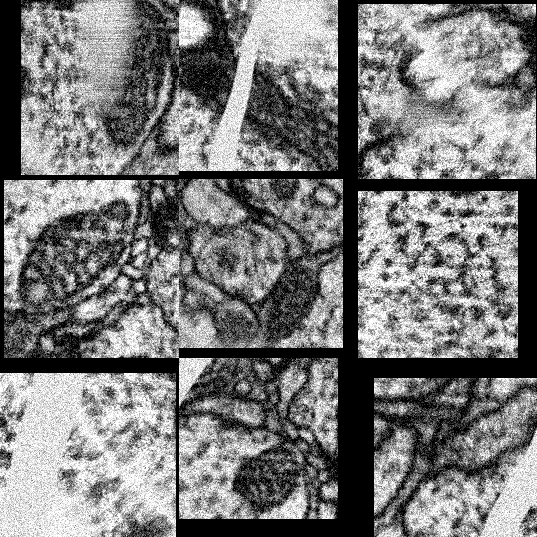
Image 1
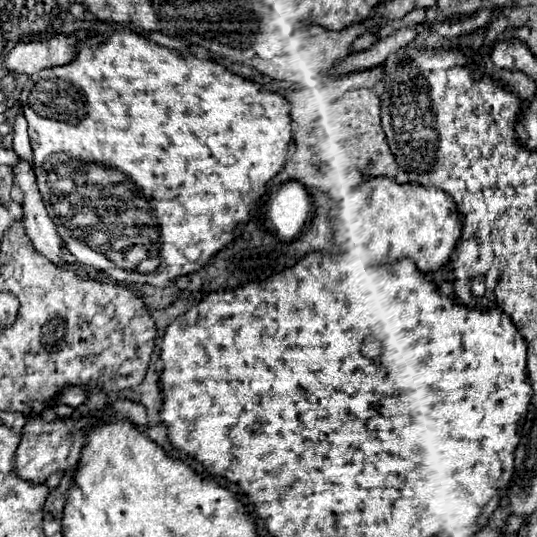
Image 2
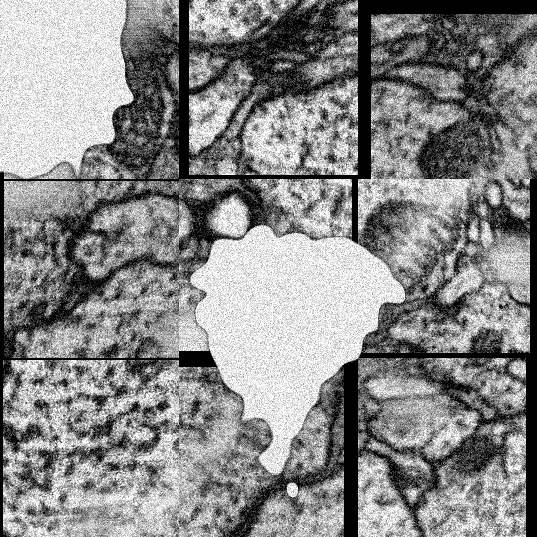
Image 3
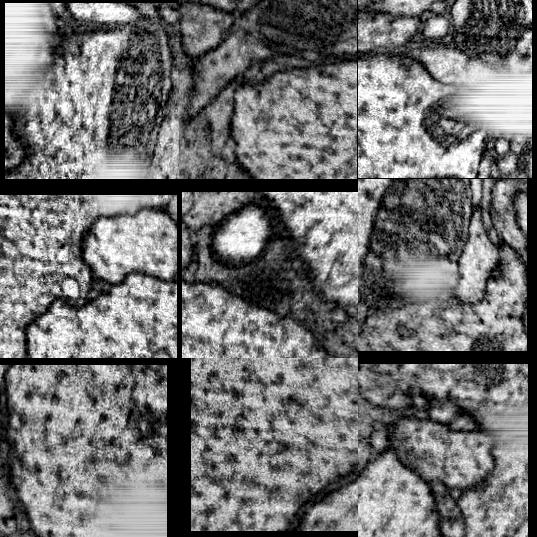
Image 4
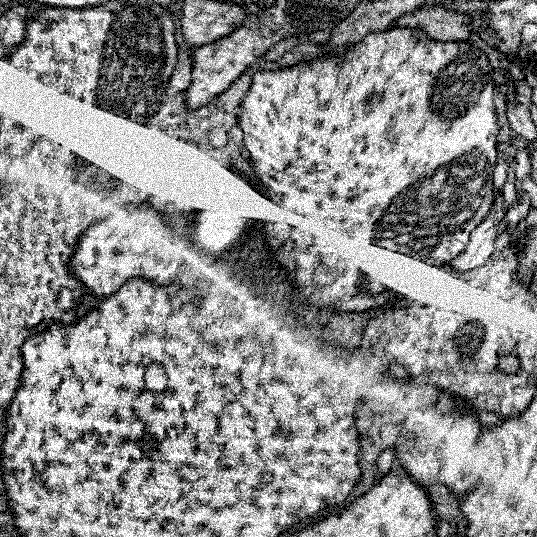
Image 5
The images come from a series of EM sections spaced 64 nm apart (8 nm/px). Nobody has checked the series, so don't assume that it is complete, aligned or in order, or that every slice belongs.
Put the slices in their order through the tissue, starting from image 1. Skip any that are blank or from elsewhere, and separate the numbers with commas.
1, 3, 5, 4, 2

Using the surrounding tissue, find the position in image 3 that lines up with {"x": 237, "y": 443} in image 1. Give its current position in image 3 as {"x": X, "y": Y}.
{"x": 419, "y": 118}

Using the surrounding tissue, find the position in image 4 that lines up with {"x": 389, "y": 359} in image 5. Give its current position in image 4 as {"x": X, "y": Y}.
{"x": 395, "y": 370}

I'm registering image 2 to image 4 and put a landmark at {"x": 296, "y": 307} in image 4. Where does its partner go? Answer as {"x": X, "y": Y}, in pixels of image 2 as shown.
{"x": 228, "y": 283}

